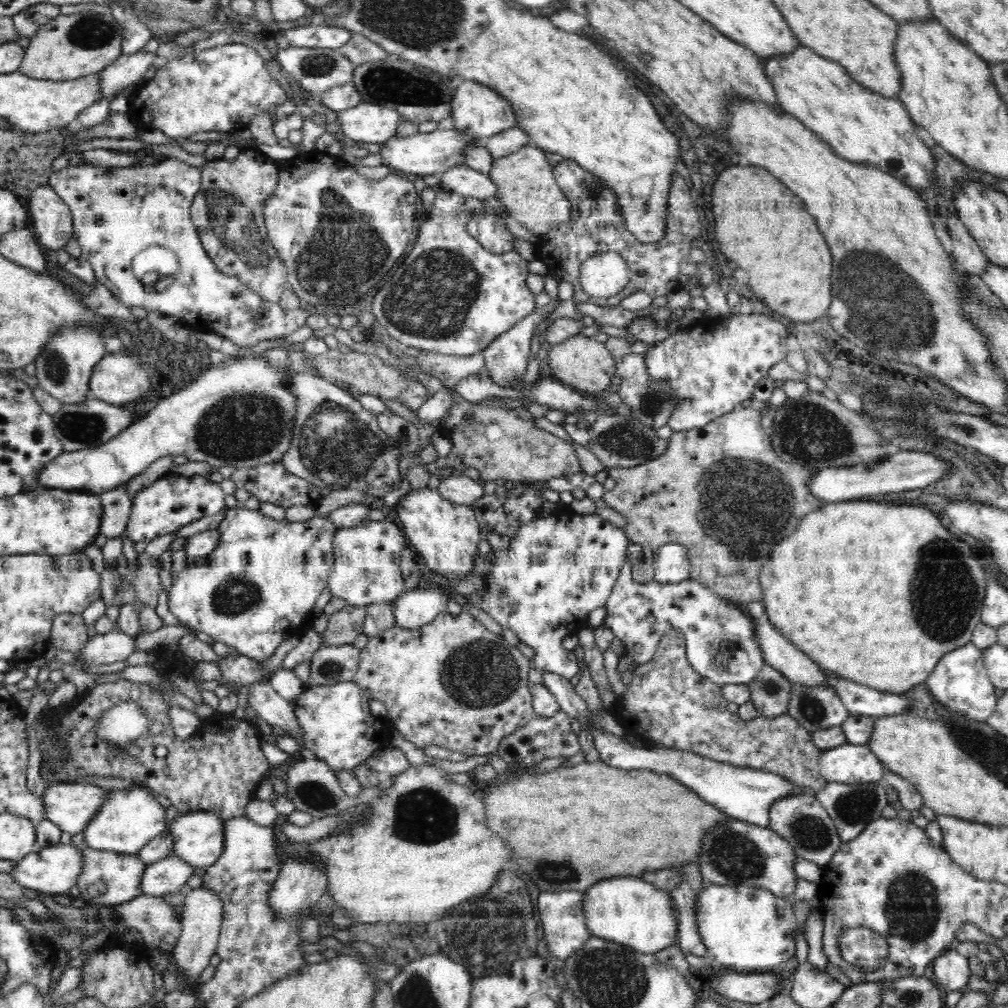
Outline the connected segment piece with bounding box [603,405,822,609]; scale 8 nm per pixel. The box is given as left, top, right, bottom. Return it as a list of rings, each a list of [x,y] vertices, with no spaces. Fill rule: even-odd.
[[[740,405],[702,428],[674,431],[666,452],[656,460],[632,468],[605,468],[617,484],[604,493],[603,500],[626,517],[629,540],[652,550],[668,543],[683,544],[690,553],[690,579],[744,609],[748,602],[763,602],[759,576],[774,546],[790,536],[806,514],[822,506],[822,499],[808,490],[810,472],[782,462],[773,452],[770,435],[760,425],[761,418],[758,410]]]

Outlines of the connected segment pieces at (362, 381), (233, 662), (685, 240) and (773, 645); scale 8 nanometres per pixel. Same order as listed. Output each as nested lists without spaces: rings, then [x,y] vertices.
[[[338,348],[328,349],[324,354],[311,355],[307,353],[307,362],[313,364],[317,370],[317,374],[321,379],[330,383],[341,382],[347,386],[347,393],[358,399],[360,394],[373,394],[378,396],[382,401],[397,400],[406,405],[410,411],[416,413],[420,406],[428,400],[428,392],[424,385],[416,381],[409,381],[394,367],[390,367],[377,357],[364,352],[350,351],[342,353]]]
[[[293,635],[283,640],[274,656],[268,661],[258,662],[242,654],[220,657],[217,662],[222,683],[230,689],[238,690],[239,687],[264,681],[268,674],[274,670],[282,669],[286,656],[298,646],[301,635]]]
[[[562,160],[554,166],[554,179],[563,190],[571,205],[571,218],[561,223],[550,234],[538,238],[538,259],[548,267],[548,275],[560,283],[570,283],[573,287],[571,299],[578,302],[590,302],[589,296],[580,287],[580,268],[583,262],[600,253],[614,251],[628,264],[631,278],[629,284],[620,292],[620,302],[632,292],[647,292],[650,296],[666,297],[674,288],[685,284],[698,272],[699,263],[690,258],[692,241],[700,234],[700,220],[692,202],[690,186],[686,180],[674,172],[668,196],[668,214],[666,214],[666,234],[656,242],[642,243],[626,229],[621,205],[617,195],[606,182],[587,172],[572,160]]]
[[[756,622],[756,643],[760,645],[760,653],[766,663],[773,666],[776,670],[780,670],[780,673],[788,679],[788,681],[796,684],[806,686],[824,686],[825,688],[831,688],[828,685],[828,677],[820,670],[820,666],[816,666],[810,658],[806,658],[806,654],[802,654],[796,646],[792,645],[792,642],[785,638],[770,622]]]

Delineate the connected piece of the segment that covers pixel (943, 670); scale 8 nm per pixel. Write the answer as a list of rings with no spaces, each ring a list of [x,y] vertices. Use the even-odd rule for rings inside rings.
[[[972,642],[946,654],[926,680],[926,688],[944,707],[978,722],[988,720],[999,699],[983,662],[983,650]]]

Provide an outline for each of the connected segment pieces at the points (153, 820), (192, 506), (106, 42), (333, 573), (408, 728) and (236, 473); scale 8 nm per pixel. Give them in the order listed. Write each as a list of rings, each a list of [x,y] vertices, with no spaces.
[[[142,784],[122,790],[109,790],[101,809],[90,819],[82,831],[85,845],[96,850],[136,855],[137,852],[166,828],[166,811],[156,794]]]
[[[166,472],[154,484],[144,486],[132,498],[132,512],[122,535],[136,542],[149,540],[164,534],[170,534],[185,524],[200,520],[204,516],[218,514],[224,503],[224,491],[220,484],[209,481],[205,476],[183,476],[178,473]]]
[[[89,11],[71,15],[60,14],[36,30],[36,36],[25,49],[18,71],[30,78],[56,81],[74,80],[101,72],[101,69],[116,62],[123,54],[122,31],[122,26],[111,14],[102,15]]]
[[[364,519],[350,528],[337,528],[334,535],[334,566],[329,572],[328,590],[333,598],[339,598],[348,605],[366,606],[378,602],[393,602],[404,594],[404,578],[400,571],[400,552],[410,544],[403,532],[395,523],[387,520]]]
[[[467,608],[456,616],[448,613],[438,614],[435,620],[429,624],[422,626],[415,630],[407,630],[394,626],[386,632],[382,632],[374,639],[370,639],[366,647],[360,652],[360,664],[353,682],[362,690],[362,693],[370,699],[380,701],[386,705],[385,719],[391,720],[394,723],[399,733],[408,741],[412,742],[418,749],[423,749],[426,746],[438,745],[440,747],[449,749],[454,753],[461,754],[463,757],[469,756],[483,756],[497,753],[500,741],[512,731],[518,730],[518,727],[526,726],[535,716],[535,710],[532,706],[532,692],[529,678],[529,670],[531,667],[531,660],[520,653],[518,648],[511,646],[506,642],[503,635],[491,633],[478,621],[478,618],[472,617]]]
[[[279,462],[261,464],[252,468],[223,466],[218,467],[217,471],[222,474],[224,479],[233,480],[236,489],[244,488],[261,502],[272,502],[285,509],[290,506],[312,507],[316,505],[317,496],[314,485],[303,478],[290,474]]]

